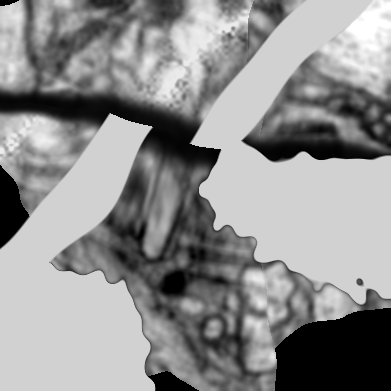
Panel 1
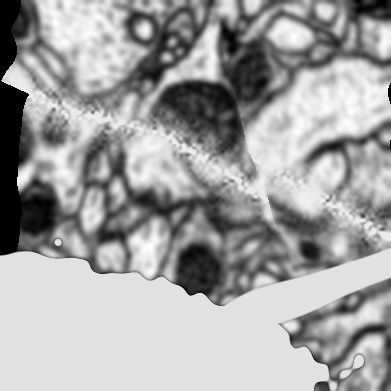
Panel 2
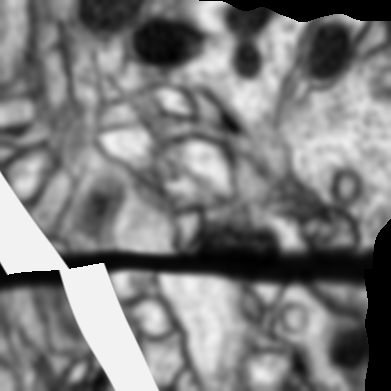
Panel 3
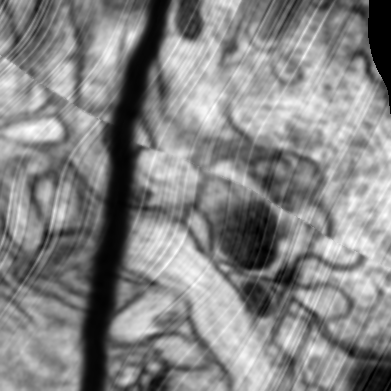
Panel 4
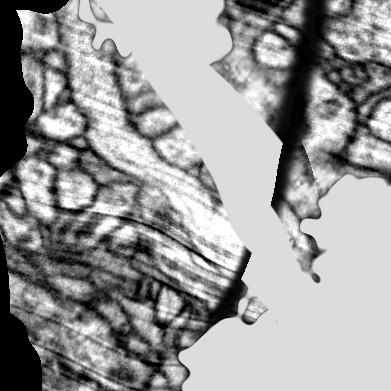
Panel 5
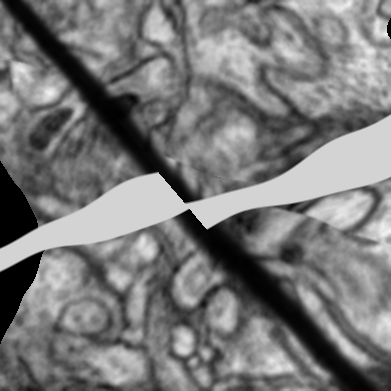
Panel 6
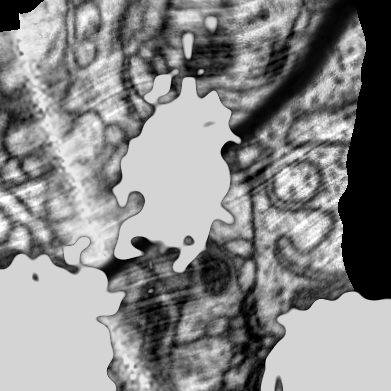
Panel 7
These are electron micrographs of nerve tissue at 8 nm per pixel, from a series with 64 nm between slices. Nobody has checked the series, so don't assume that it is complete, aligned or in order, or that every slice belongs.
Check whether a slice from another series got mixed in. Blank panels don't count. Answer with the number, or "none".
none

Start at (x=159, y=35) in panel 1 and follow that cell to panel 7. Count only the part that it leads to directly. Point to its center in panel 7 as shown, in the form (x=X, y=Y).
(x=85, y=54)

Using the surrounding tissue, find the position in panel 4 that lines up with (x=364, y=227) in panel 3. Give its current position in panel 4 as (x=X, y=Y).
(x=331, y=170)

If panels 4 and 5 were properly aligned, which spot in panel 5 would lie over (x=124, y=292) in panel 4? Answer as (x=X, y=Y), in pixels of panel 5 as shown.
(x=211, y=286)

